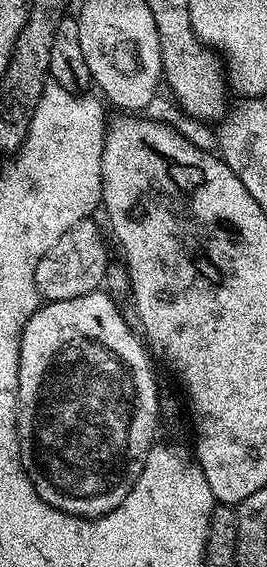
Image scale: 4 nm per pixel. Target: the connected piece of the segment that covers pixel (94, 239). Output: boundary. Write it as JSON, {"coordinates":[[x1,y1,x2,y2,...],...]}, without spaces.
{"coordinates":[[86,218,80,220,43,258,39,258,39,266,35,266,35,286,42,301,66,300,79,298,88,292,96,292,105,283,105,240,97,229,96,219]]}

